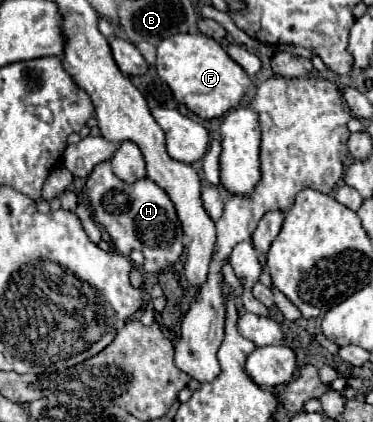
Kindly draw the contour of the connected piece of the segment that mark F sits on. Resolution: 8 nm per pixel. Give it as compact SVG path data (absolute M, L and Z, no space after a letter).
M177 33L167 37L157 47L157 73L169 85L173 97L201 119L215 119L237 107L251 85L249 75L235 63L227 51L203 33Z

